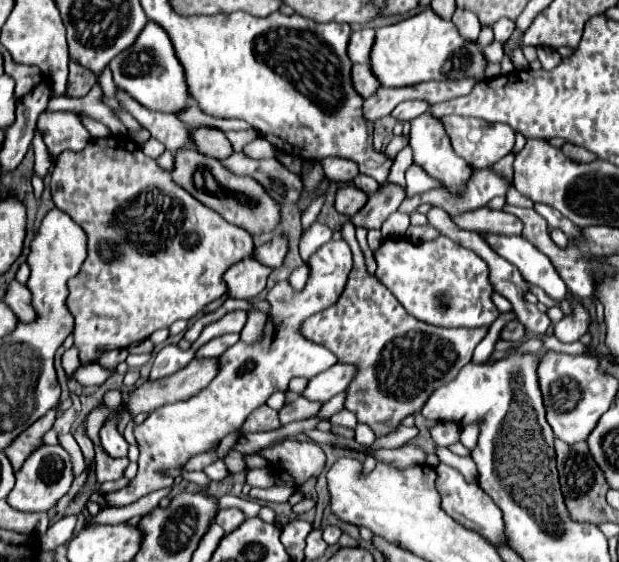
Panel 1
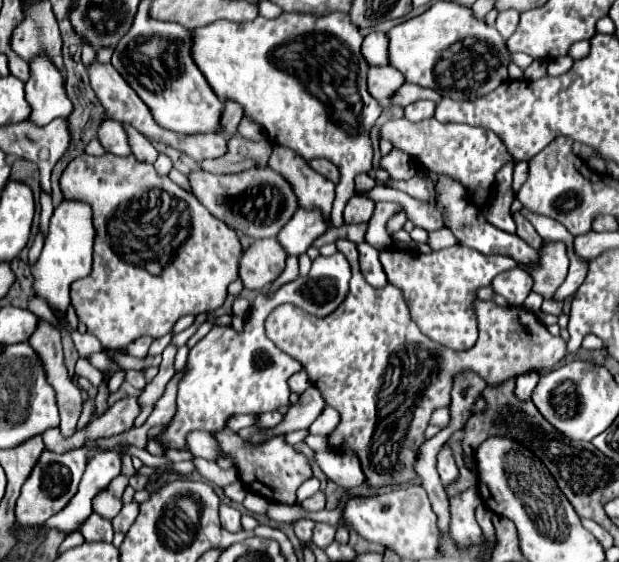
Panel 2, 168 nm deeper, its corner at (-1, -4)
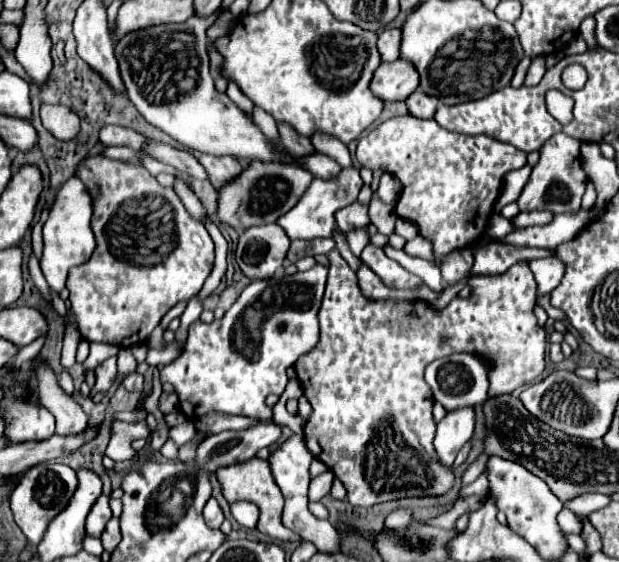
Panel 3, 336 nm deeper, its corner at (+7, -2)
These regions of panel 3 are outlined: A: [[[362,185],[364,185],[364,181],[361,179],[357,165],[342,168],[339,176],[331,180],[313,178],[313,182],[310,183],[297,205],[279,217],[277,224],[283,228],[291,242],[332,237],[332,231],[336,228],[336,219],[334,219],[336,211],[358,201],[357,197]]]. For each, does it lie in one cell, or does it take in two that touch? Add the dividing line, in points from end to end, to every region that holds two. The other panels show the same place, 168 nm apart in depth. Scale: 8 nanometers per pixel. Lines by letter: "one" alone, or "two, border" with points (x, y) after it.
A: one

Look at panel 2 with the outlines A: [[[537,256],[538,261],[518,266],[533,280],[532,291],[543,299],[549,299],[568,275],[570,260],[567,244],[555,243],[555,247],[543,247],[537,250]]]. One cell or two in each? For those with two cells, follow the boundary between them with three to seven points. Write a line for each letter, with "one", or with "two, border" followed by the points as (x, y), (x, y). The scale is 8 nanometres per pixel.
A: one

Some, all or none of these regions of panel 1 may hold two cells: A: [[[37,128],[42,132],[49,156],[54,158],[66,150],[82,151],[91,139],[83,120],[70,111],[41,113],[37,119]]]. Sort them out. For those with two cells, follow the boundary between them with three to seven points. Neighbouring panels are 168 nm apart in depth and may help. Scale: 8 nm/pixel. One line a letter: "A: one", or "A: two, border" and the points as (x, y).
A: one

